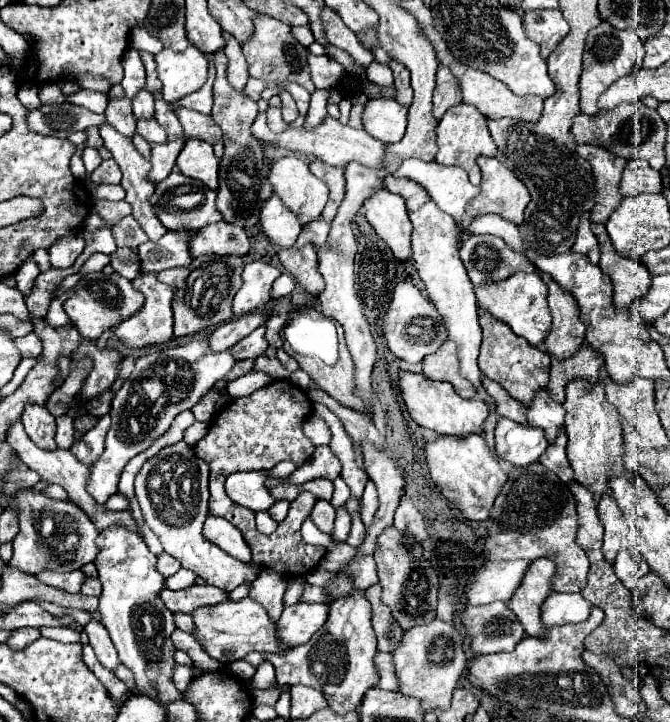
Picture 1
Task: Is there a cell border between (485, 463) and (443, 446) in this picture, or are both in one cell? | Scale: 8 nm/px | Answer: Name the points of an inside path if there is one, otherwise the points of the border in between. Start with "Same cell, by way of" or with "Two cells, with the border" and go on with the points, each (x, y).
Same cell, by way of (466, 456)

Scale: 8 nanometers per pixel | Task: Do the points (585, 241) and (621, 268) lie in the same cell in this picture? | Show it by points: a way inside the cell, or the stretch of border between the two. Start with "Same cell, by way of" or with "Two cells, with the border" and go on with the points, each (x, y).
Two cells, with the border (591, 224), (592, 231), (594, 232), (596, 239), (598, 240), (601, 253), (598, 265)

